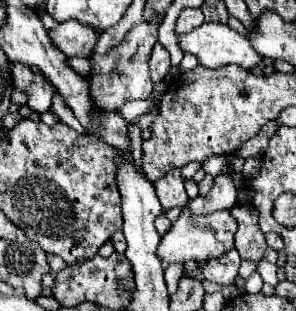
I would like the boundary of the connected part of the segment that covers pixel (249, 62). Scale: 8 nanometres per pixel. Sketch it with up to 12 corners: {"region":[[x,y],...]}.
{"region":[[220,23],[178,39],[182,51],[216,69],[254,69],[262,57]]}

